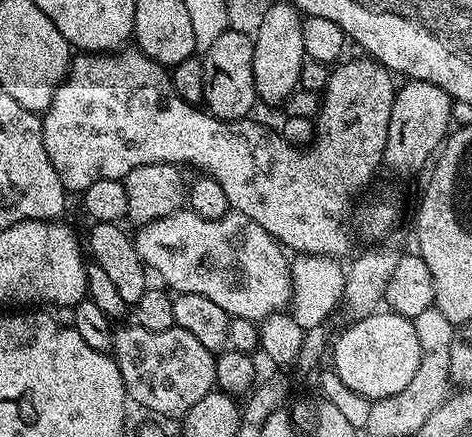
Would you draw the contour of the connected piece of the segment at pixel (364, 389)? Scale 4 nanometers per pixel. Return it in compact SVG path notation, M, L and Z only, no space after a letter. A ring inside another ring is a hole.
M378 312L359 318L348 323L349 327L337 338L337 343L332 343L331 369L338 374L339 379L347 384L351 391L357 392L370 400L395 396L395 392L403 392L407 384L415 377L415 371L419 368L419 336L415 336L415 324L412 318L404 318L392 312Z

